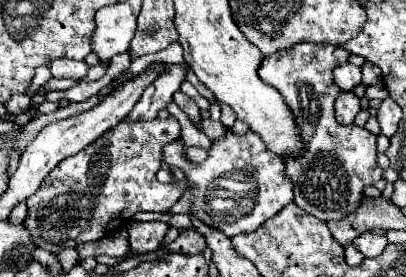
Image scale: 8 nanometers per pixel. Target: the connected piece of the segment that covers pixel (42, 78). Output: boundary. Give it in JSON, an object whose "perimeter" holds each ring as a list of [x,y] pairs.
{"perimeter":[[[46,63],[35,70],[35,75],[34,78],[31,82],[31,85],[26,91],[26,95],[32,97],[38,90],[39,88],[46,83],[48,80],[50,80],[50,69],[49,69],[50,63]]]}

